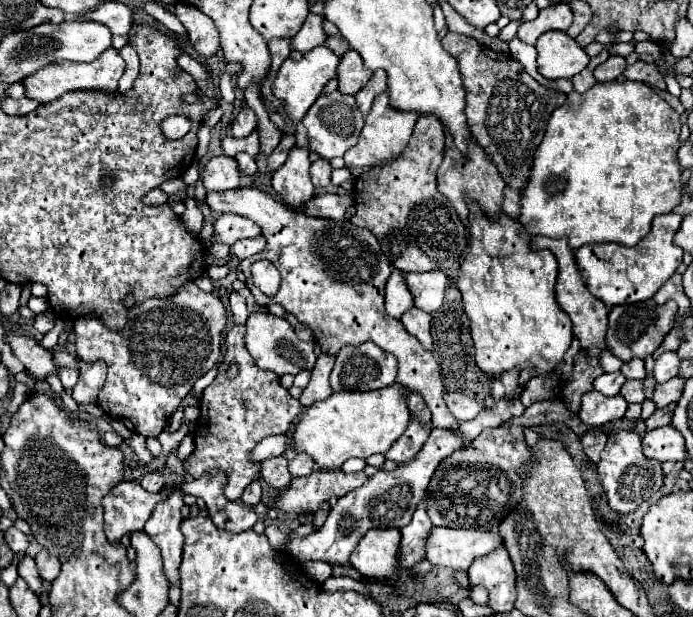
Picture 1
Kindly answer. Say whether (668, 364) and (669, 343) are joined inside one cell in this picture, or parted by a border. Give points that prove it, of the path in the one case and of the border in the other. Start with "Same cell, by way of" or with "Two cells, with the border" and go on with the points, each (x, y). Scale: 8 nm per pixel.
Two cells, with the border (655, 359), (657, 359), (661, 354), (664, 354), (665, 352), (676, 351)

